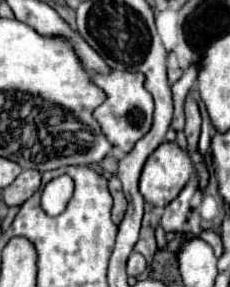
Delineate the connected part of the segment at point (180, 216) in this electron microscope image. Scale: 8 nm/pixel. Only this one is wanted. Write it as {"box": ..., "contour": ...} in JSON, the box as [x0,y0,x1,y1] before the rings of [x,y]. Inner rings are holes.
{"box":[160,177,198,233],"contour":[[[192,177],[188,181],[188,185],[182,189],[182,193],[172,203],[166,205],[164,215],[160,219],[160,225],[164,227],[166,233],[168,231],[176,233],[176,231],[182,231],[184,229],[186,219],[188,219],[188,213],[190,213],[190,199],[196,193],[196,187],[198,187],[198,179]]]}

